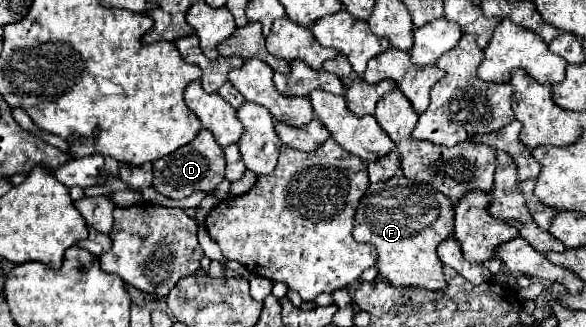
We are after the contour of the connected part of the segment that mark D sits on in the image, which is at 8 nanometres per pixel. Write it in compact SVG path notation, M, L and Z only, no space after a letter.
M201 129L199 135L177 149L175 153L153 161L153 189L169 199L185 199L193 191L211 191L225 179L225 157L223 149L217 145L213 135L207 129Z

